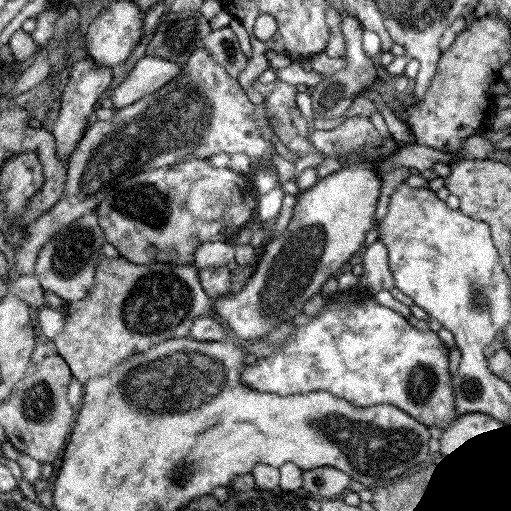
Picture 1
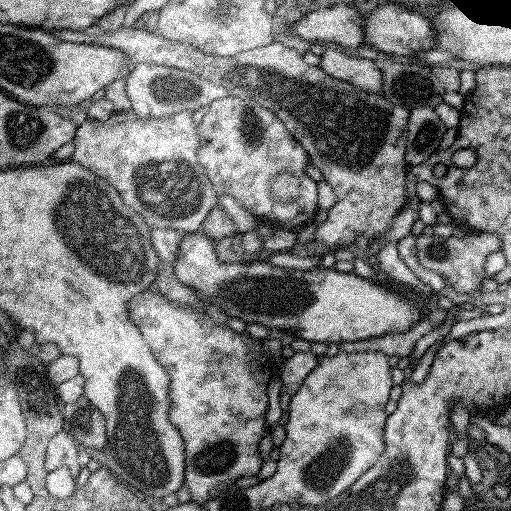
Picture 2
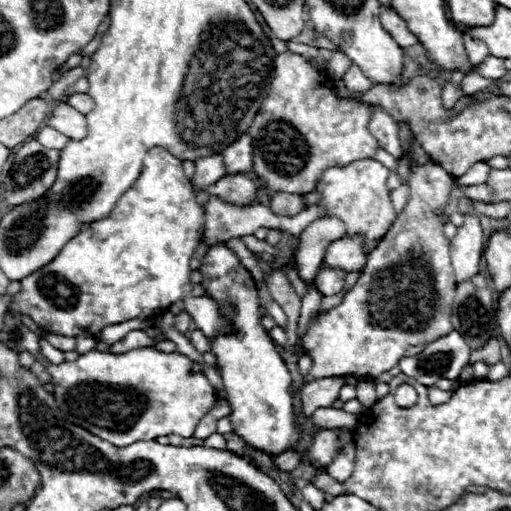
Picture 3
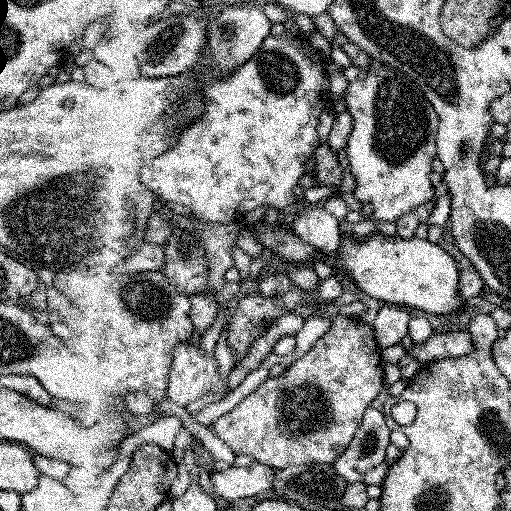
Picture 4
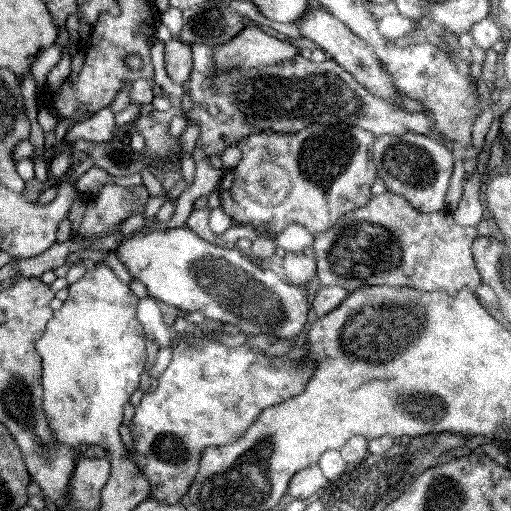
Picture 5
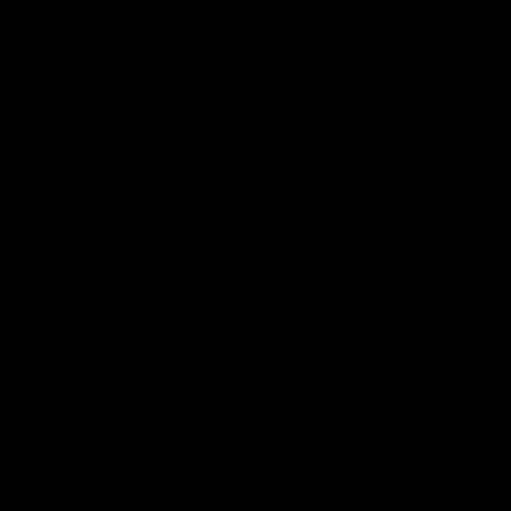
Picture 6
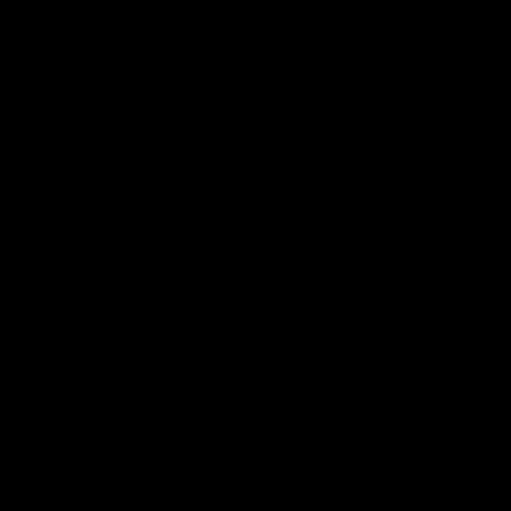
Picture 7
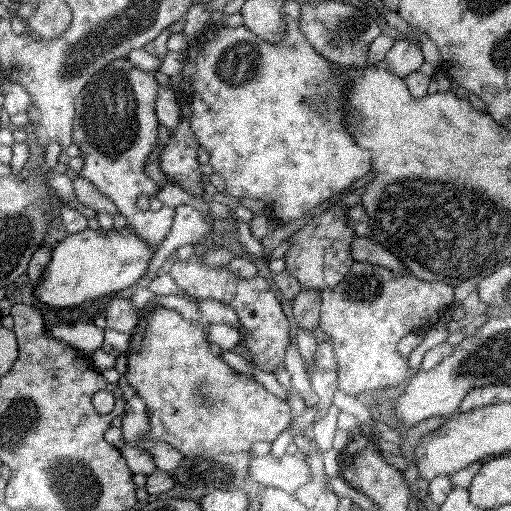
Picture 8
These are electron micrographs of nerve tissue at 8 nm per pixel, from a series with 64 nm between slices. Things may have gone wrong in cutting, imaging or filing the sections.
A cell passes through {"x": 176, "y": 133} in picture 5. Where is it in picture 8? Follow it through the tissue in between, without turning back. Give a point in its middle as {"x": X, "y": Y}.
{"x": 43, "y": 428}

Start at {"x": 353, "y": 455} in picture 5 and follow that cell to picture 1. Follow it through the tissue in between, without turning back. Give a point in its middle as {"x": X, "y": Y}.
{"x": 267, "y": 478}

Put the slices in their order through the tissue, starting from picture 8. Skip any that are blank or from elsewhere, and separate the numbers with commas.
8, 4, 3, 2, 1, 5

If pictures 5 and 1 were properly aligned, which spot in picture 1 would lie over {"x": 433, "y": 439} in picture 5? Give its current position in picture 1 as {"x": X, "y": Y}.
{"x": 191, "y": 504}

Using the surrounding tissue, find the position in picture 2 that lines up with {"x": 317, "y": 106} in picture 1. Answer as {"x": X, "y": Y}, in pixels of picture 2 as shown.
{"x": 416, "y": 242}

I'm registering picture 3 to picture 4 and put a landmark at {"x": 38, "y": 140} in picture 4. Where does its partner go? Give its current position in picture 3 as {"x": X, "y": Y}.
{"x": 145, "y": 43}

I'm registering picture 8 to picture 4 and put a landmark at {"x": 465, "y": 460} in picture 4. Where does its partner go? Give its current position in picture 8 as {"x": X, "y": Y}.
{"x": 45, "y": 448}

